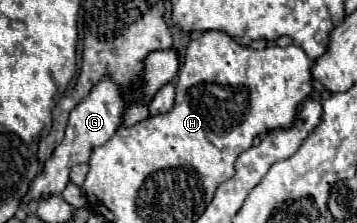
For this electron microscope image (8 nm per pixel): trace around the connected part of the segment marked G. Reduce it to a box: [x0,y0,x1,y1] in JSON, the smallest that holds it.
[23,80,125,202]

